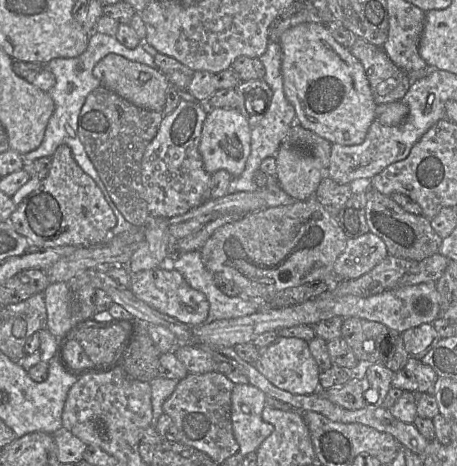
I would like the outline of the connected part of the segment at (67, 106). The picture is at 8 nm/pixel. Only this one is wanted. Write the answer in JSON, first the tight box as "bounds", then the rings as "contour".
{"bounds":[22,32,157,236],"contour":[[[93,32],[90,34],[87,49],[80,56],[75,58],[52,59],[44,67],[50,70],[55,77],[55,86],[49,92],[47,92],[54,102],[55,110],[48,121],[41,145],[36,150],[22,155],[22,159],[24,160],[24,163],[31,163],[42,157],[52,157],[60,145],[66,144],[69,146],[73,158],[78,166],[95,181],[97,186],[102,191],[104,198],[106,199],[113,213],[115,214],[117,224],[115,228],[113,228],[111,236],[117,236],[124,232],[132,231],[134,228],[136,228],[136,226],[126,221],[126,219],[113,203],[105,185],[100,179],[91,160],[87,156],[84,146],[78,137],[78,117],[81,108],[89,93],[101,86],[100,81],[93,76],[93,68],[108,54],[117,54],[130,61],[148,65],[151,68],[157,68],[154,62],[154,58],[145,52],[142,44],[134,49],[129,49],[122,45],[118,39],[116,39],[116,37],[98,32]]]}

